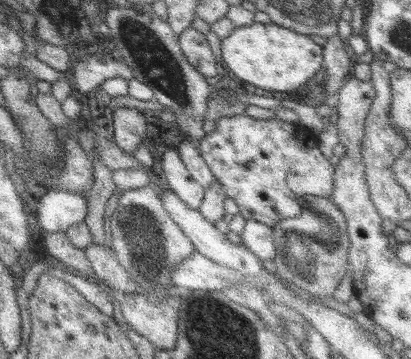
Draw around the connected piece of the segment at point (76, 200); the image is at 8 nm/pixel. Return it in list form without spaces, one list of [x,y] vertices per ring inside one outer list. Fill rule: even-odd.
[[[50,190],[40,197],[38,205],[36,206],[35,219],[40,229],[44,233],[63,232],[71,225],[85,221],[86,214],[86,197],[82,197],[76,192],[69,192],[66,190]]]

